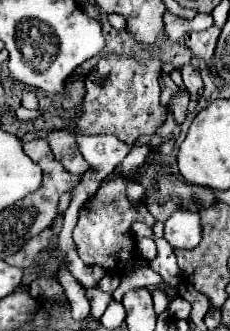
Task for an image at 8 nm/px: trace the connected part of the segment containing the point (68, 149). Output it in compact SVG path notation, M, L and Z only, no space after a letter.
M109 53L103 57L87 75L85 75L85 95L81 105L81 115L65 125L63 129L49 131L47 139L53 147L55 157L73 173L85 173L89 163L83 159L75 135L115 135L119 141L127 145L135 145L139 137L155 135L155 131L165 123L167 109L161 105L161 77L163 59L159 55L151 55L147 61L137 61L133 57L123 57L117 53Z

